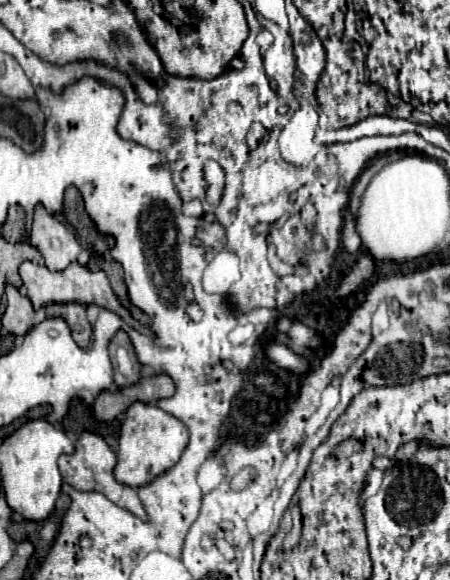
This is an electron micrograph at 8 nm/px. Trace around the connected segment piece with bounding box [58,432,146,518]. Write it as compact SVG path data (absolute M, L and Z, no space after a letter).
M84 432L78 436L78 442L76 442L76 452L72 456L60 456L58 458L58 466L60 466L60 472L62 472L62 478L66 484L74 486L76 490L96 490L100 494L104 494L108 500L116 502L116 506L136 514L138 518L146 518L146 512L144 512L144 506L138 498L138 492L126 484L120 484L116 482L112 470L116 466L116 454L110 450L110 446L106 444L104 438L96 436L96 434L90 434L90 432Z

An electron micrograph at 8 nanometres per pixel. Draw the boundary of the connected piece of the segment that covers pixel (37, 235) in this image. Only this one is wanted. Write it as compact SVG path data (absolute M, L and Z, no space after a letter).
M38 206L34 212L30 242L36 246L36 250L40 250L44 264L52 272L68 268L82 250L74 232L70 232L66 224L54 220L54 216L44 210L44 206Z

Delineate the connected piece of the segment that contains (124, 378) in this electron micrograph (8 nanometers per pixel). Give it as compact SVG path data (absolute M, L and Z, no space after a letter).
M118 332L109 344L109 356L111 364L114 364L114 384L116 388L132 386L140 380L141 365L126 332Z

